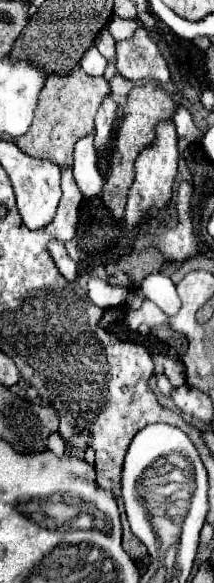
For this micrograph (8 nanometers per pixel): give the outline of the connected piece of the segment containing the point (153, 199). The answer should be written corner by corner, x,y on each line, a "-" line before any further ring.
163,122
157,126
157,138
151,146
147,146
137,162
135,162
135,182
129,190
129,198
127,198
127,206
125,206
125,222
127,226
135,228
139,226
153,208
161,210
171,202
171,192
173,192
173,180
177,174
177,132
175,132
175,124
173,122

